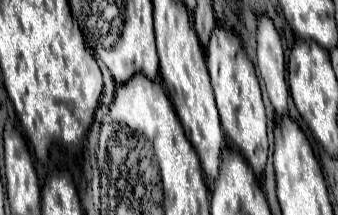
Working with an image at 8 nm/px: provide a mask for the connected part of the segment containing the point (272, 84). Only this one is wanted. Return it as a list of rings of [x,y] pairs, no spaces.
[[[258,16],[258,68],[264,78],[270,102],[276,110],[276,116],[284,116],[288,108],[288,86],[286,86],[286,64],[284,64],[284,48],[280,34],[274,28],[270,16]]]

